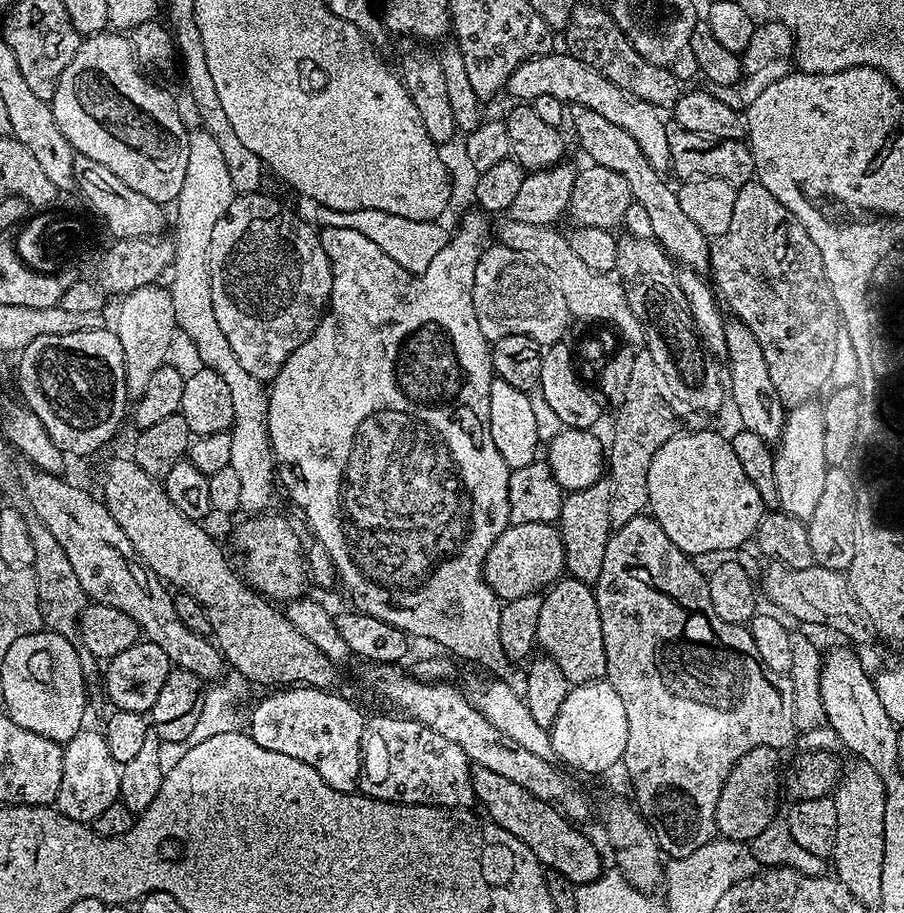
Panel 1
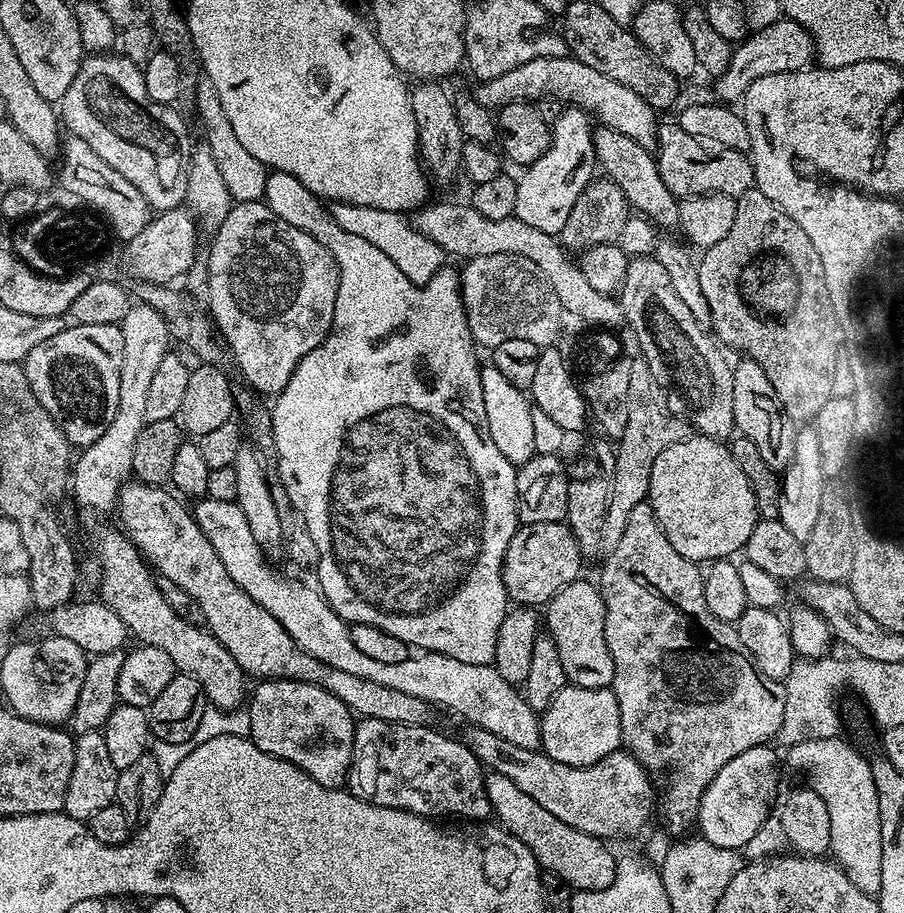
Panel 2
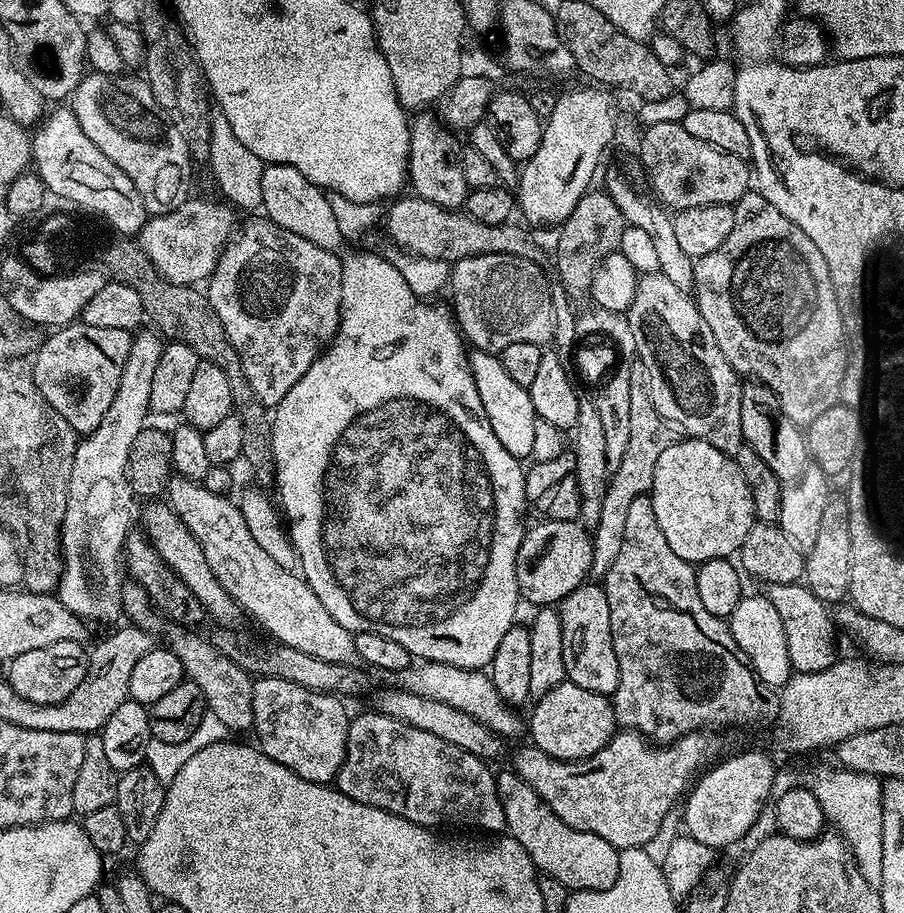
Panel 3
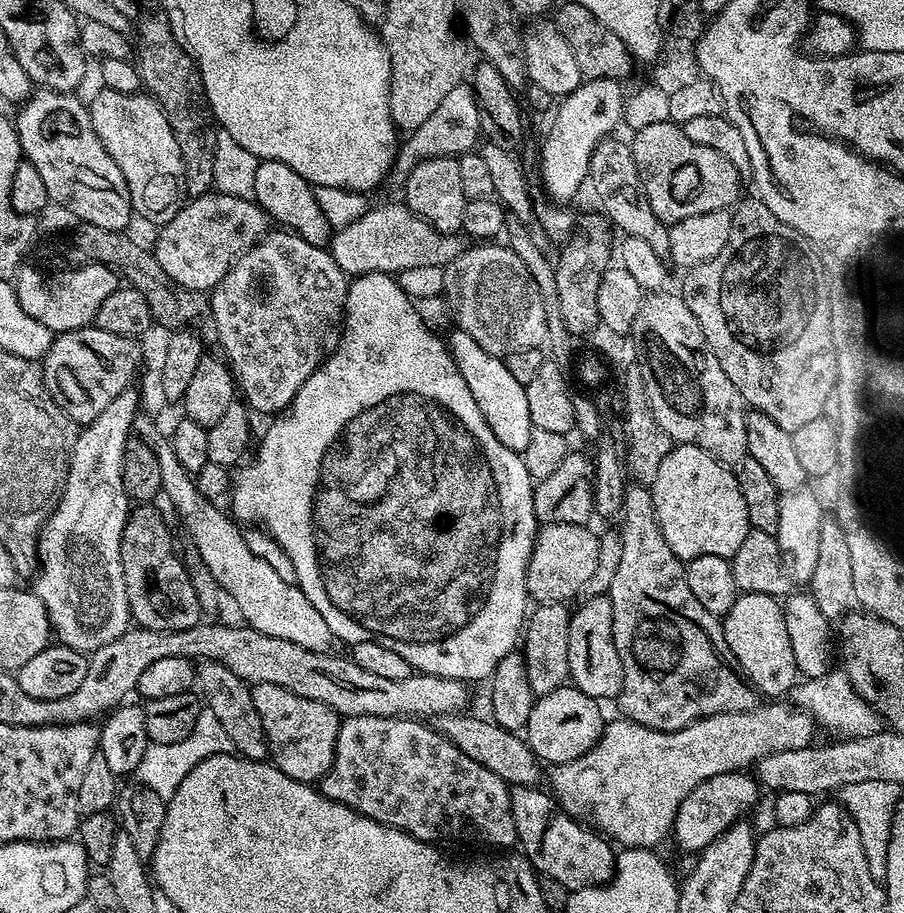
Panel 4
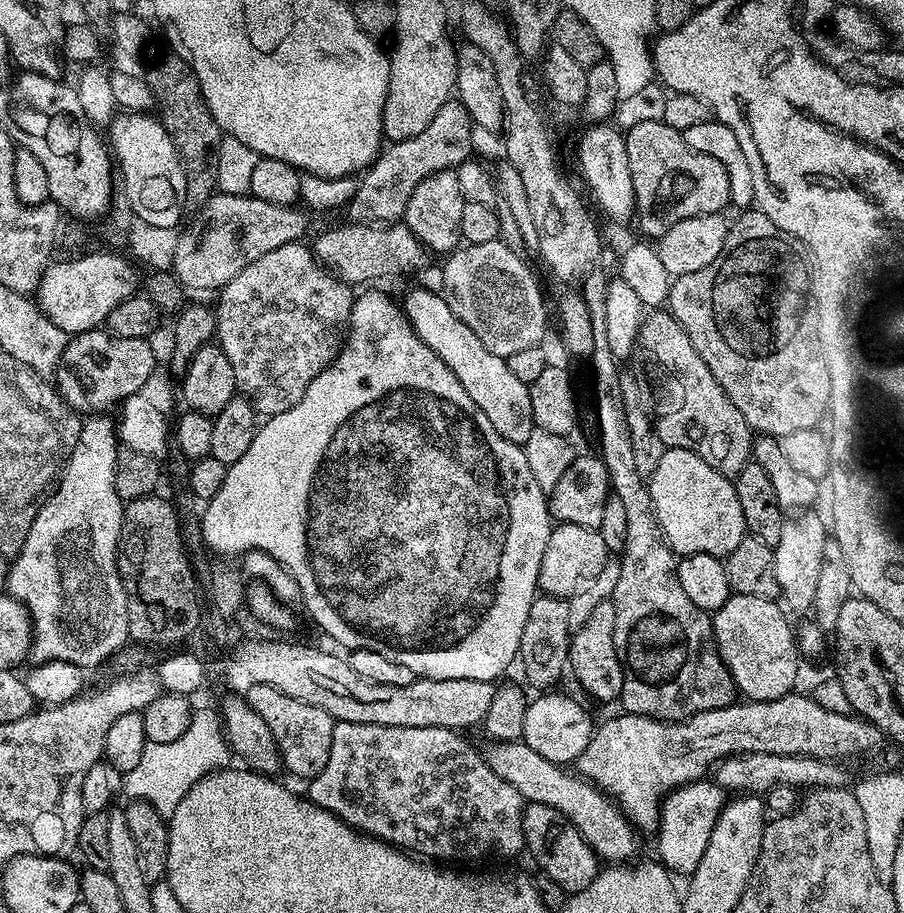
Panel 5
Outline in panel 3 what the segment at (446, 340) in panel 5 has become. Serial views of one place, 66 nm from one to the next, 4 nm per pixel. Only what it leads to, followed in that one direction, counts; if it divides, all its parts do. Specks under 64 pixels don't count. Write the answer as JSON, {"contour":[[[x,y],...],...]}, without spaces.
{"contour":[[[476,350],[469,355],[468,361],[478,386],[478,394],[482,398],[482,410],[486,410],[490,430],[494,430],[494,438],[498,438],[498,442],[502,442],[502,446],[506,446],[512,456],[531,457],[534,450],[534,422],[538,417],[528,390],[518,386],[518,382],[506,374],[506,366],[502,366],[499,355]]]}

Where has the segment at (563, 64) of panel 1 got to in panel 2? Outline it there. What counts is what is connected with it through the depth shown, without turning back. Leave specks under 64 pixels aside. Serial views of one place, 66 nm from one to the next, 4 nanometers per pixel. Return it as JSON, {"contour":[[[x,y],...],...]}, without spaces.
{"contour":[[[571,54],[534,58],[530,62],[522,62],[522,66],[514,66],[514,70],[506,70],[506,74],[498,74],[498,78],[479,81],[475,86],[476,101],[490,110],[499,110],[514,102],[535,102],[548,96],[565,105],[584,109],[603,127],[624,134],[643,148],[652,150],[656,147],[657,109],[651,108],[646,98],[634,94],[630,86],[622,86],[622,82],[606,78],[606,74],[586,66],[586,62],[578,62]]]}

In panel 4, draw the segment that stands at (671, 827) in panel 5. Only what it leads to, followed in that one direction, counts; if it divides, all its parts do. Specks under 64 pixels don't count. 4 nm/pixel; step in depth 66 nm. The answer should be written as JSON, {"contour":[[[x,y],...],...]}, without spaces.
{"contour":[[[727,772],[707,779],[686,796],[675,816],[673,839],[679,846],[693,854],[704,850],[712,841],[716,841],[728,828],[739,823],[756,806],[760,797],[757,779],[748,772]]]}

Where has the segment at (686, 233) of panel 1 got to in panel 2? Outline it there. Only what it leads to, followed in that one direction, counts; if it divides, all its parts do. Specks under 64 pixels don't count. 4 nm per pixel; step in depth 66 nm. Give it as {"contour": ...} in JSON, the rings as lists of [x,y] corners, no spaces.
{"contour":[[[603,126],[593,131],[592,141],[594,142],[597,165],[607,179],[612,180],[627,198],[629,207],[632,207],[639,215],[647,216],[657,229],[675,229],[680,223],[678,210],[680,209],[677,196],[672,193],[662,182],[662,174],[658,174],[655,155],[649,149],[643,148],[627,138],[624,134],[618,134],[612,128]]]}

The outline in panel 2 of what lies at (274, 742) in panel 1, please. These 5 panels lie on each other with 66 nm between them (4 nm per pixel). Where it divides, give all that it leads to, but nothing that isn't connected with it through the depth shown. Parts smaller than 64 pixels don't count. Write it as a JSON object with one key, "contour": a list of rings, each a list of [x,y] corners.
{"contour":[[[261,679],[256,689],[251,689],[250,699],[246,704],[246,711],[250,716],[250,730],[248,736],[258,746],[258,750],[262,750],[271,756],[280,756],[283,760],[288,760],[294,766],[301,768],[306,774],[310,774],[310,778],[314,778],[314,782],[322,782],[322,786],[327,788],[344,788],[348,779],[348,771],[350,770],[350,762],[352,761],[352,751],[354,750],[354,734],[358,723],[357,717],[344,705],[338,698],[334,698],[334,694],[330,694],[326,690],[322,690],[317,684],[308,684],[304,680],[266,680]]]}

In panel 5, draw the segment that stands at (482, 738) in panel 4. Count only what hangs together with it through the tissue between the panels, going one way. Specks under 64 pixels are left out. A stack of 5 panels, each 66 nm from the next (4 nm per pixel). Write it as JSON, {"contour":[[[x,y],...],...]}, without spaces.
{"contour":[[[498,740],[485,745],[482,755],[486,766],[490,766],[490,770],[502,778],[502,782],[510,782],[510,786],[514,786],[514,790],[518,790],[520,797],[528,804],[545,804],[561,812],[567,820],[572,821],[578,834],[582,834],[582,838],[595,850],[601,861],[631,861],[628,859],[636,852],[638,832],[611,796],[565,765],[550,762],[550,758],[542,758],[542,754],[530,750],[530,746],[526,746],[523,740]]]}

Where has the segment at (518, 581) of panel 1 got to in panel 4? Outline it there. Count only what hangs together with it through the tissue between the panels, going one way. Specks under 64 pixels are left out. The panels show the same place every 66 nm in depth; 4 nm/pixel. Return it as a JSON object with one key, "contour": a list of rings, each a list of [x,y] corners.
{"contour":[[[545,524],[537,531],[526,570],[528,595],[536,604],[568,604],[588,587],[598,567],[600,536],[583,524]]]}

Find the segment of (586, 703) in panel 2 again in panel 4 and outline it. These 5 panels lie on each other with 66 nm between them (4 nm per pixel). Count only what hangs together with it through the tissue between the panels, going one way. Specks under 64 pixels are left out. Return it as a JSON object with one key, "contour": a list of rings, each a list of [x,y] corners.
{"contour":[[[565,686],[539,697],[530,710],[526,729],[526,739],[536,759],[551,766],[582,758],[582,754],[590,751],[604,733],[606,716],[600,713],[600,708],[598,701],[574,686]]]}

